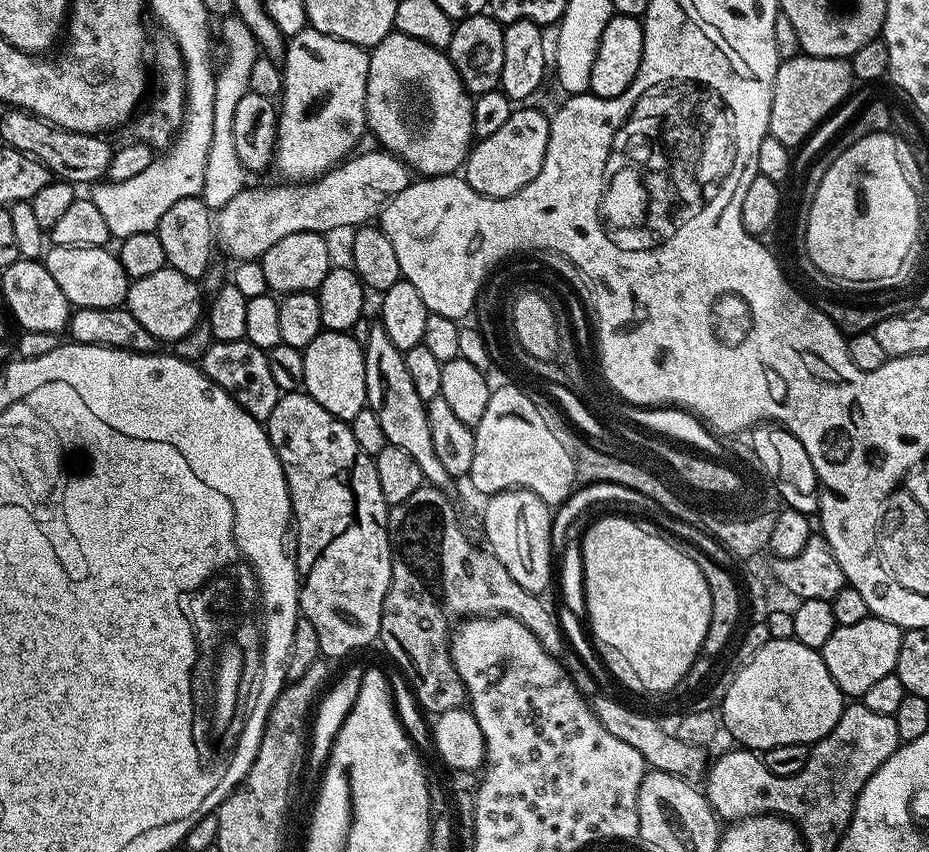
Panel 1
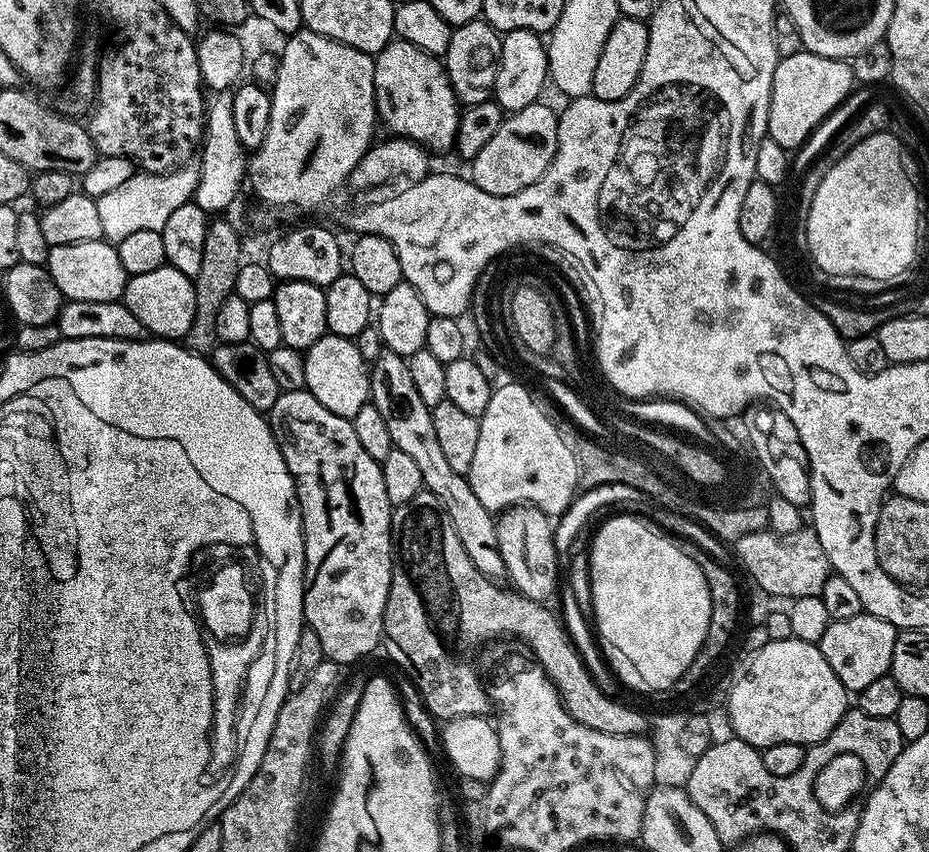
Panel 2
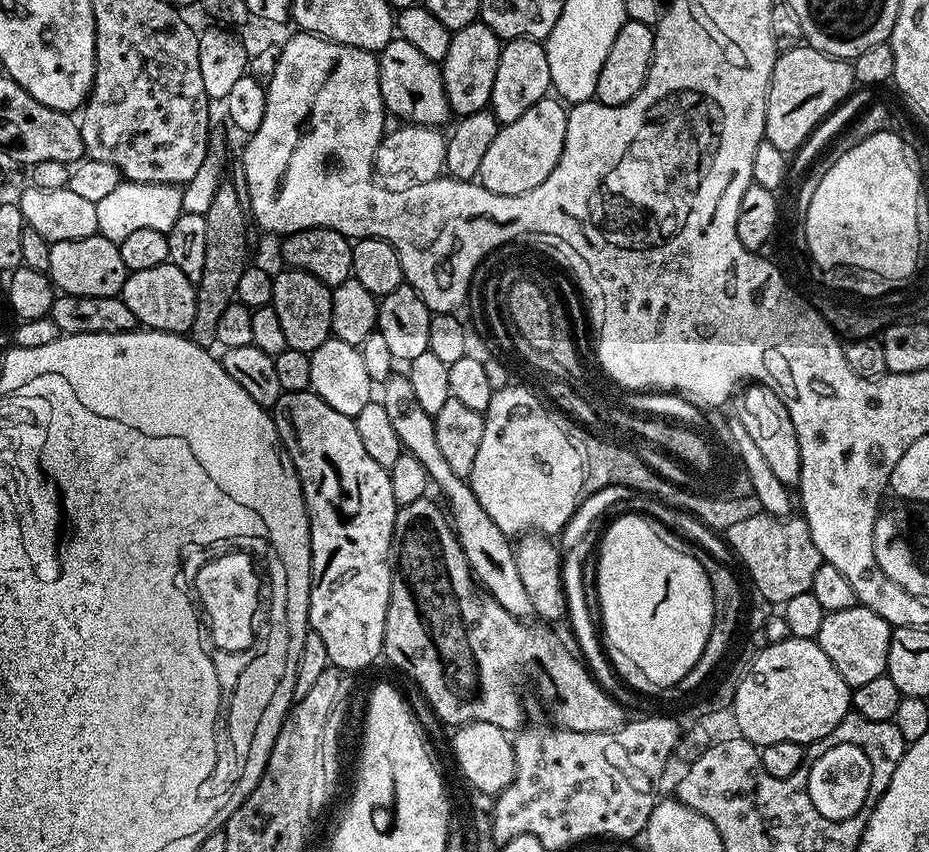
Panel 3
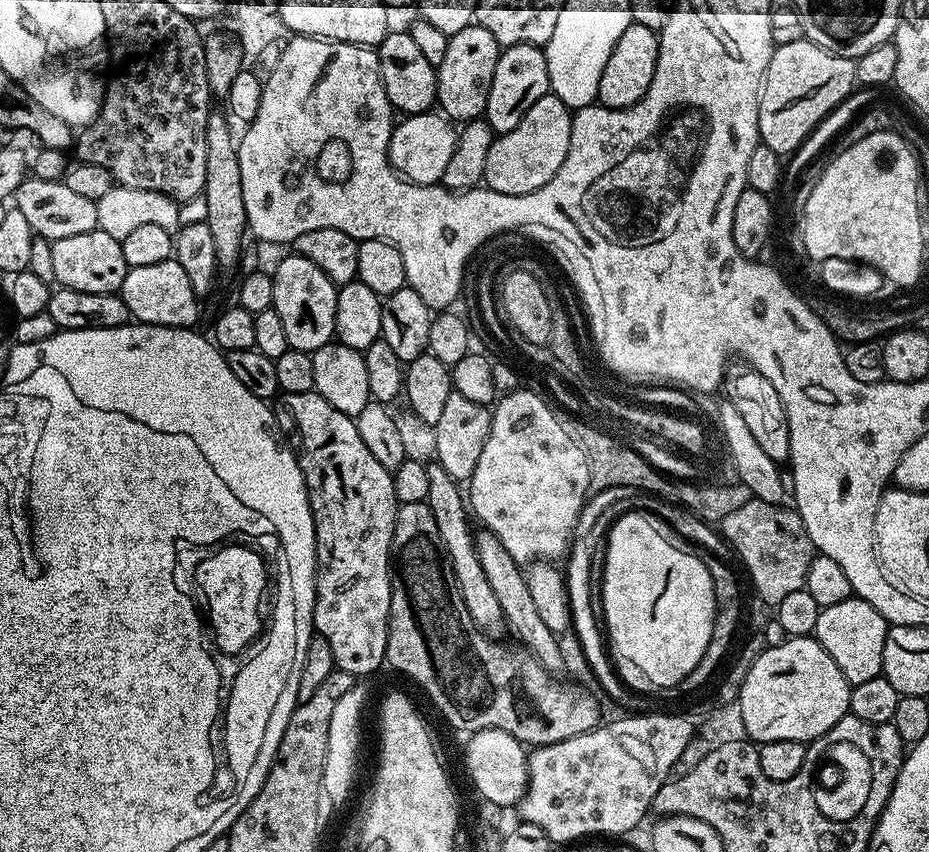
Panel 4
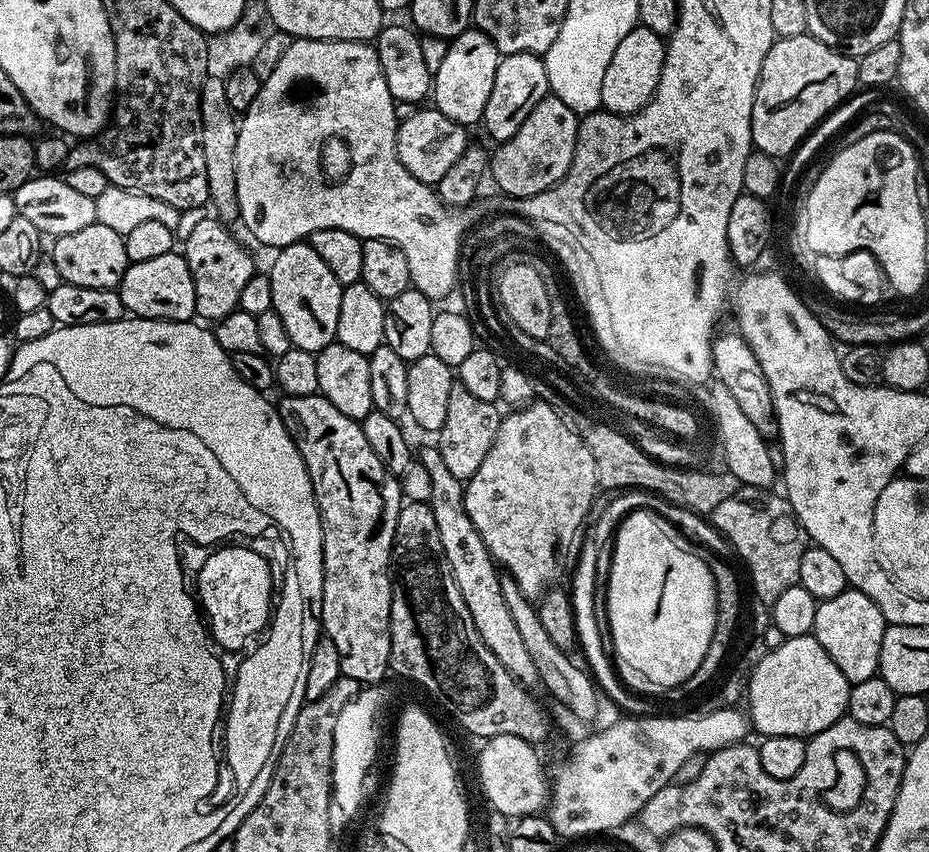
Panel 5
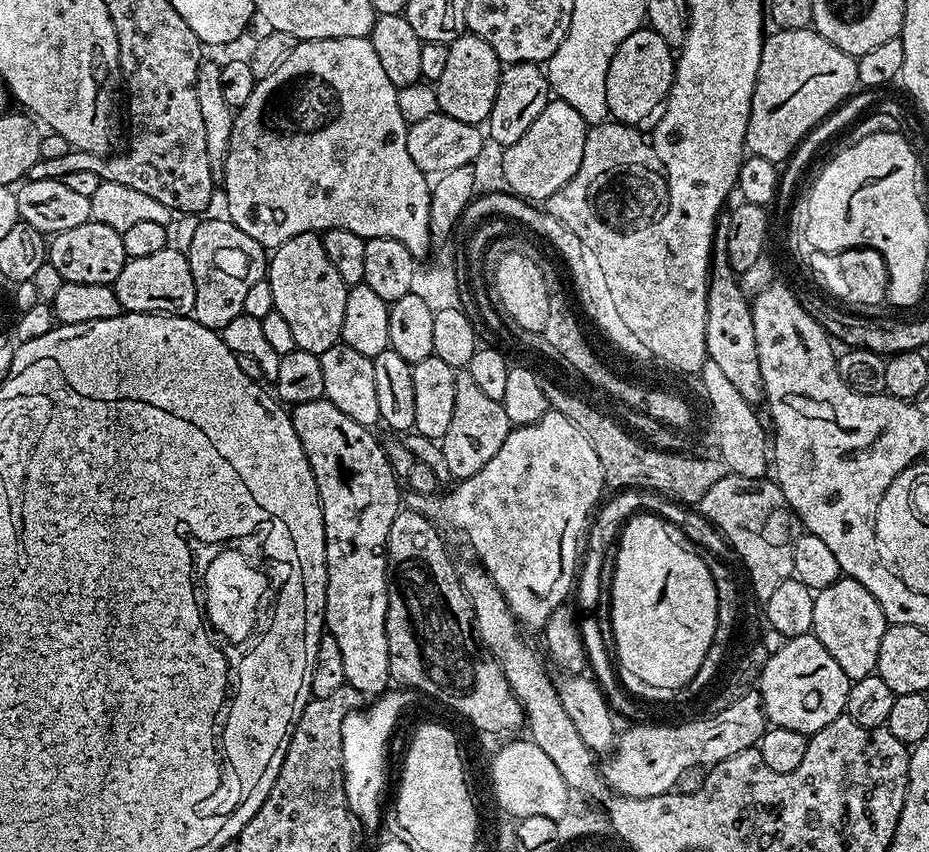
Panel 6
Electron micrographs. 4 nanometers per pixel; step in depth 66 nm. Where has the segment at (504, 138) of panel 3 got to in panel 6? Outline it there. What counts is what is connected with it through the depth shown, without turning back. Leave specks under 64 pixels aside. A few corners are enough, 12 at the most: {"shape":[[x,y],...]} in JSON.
{"shape":[[549,99],[505,147],[507,191],[547,202],[586,150],[574,106]]}

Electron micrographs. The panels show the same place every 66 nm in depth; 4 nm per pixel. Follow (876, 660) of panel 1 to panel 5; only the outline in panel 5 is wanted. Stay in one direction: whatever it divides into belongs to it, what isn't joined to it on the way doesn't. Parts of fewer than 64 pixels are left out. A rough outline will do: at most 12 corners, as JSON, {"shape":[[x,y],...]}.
{"shape":[[857,588],[817,603],[811,635],[849,685],[879,673],[882,610]]}

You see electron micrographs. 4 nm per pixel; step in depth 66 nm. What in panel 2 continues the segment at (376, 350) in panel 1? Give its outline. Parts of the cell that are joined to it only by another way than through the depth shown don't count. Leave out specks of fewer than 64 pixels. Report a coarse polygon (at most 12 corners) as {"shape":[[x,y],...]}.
{"shape":[[407,359],[371,361],[370,402],[418,465],[470,562],[506,573],[497,517],[448,465]]}

